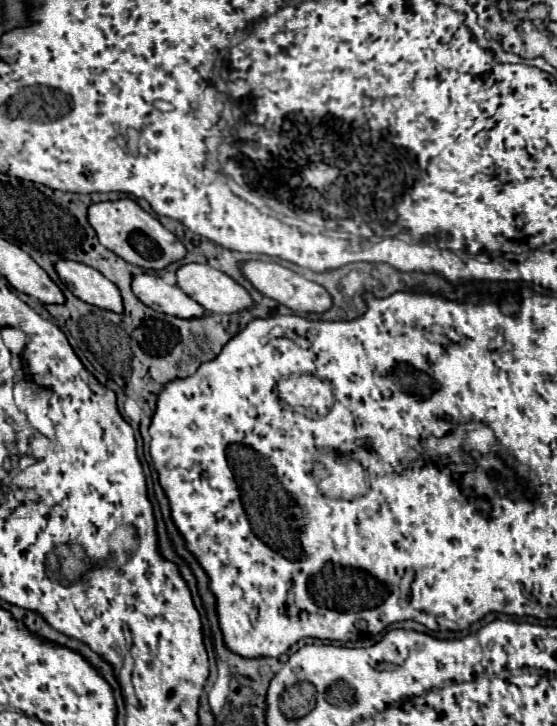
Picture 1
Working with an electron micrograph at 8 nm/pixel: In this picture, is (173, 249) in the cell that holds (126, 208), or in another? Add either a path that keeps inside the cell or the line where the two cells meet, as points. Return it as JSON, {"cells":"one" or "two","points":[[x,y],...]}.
{"cells":"one","points":[[149,231]]}

